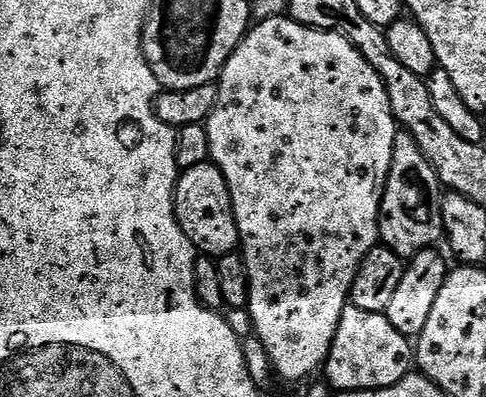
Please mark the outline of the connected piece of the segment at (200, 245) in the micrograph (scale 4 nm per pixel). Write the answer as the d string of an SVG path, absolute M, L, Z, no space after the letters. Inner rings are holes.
M205 163L179 174L176 182L176 218L197 254L219 259L240 249L240 232L234 219L230 187L217 165Z

